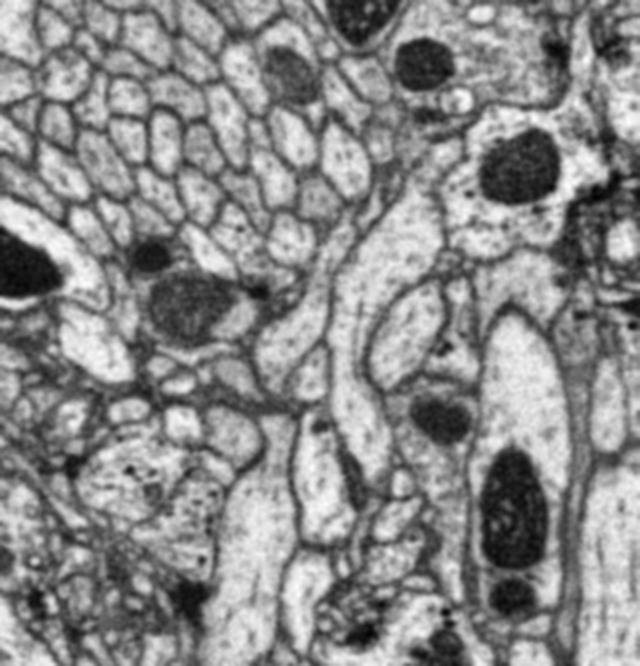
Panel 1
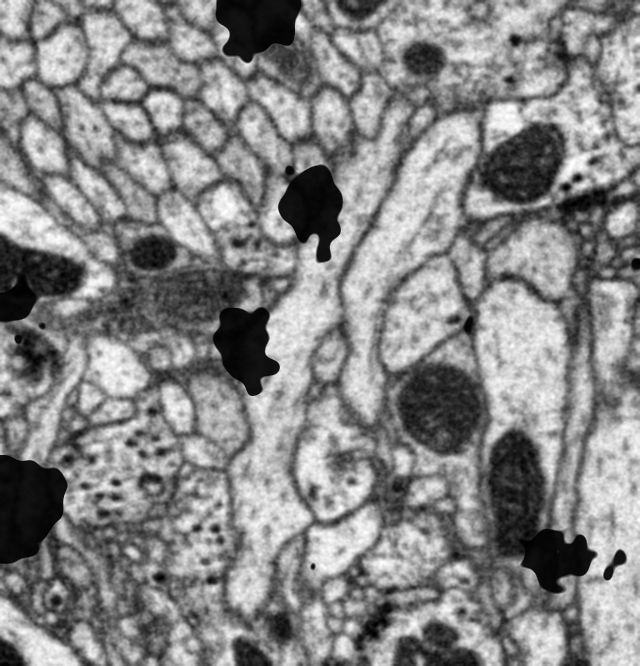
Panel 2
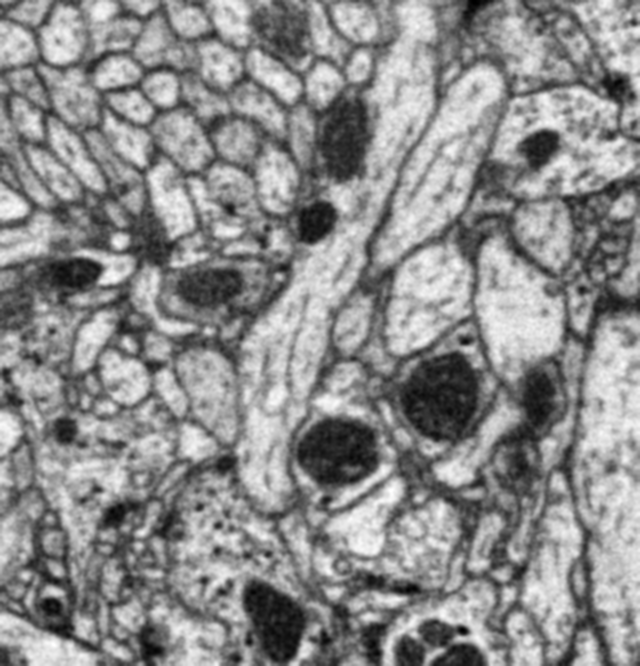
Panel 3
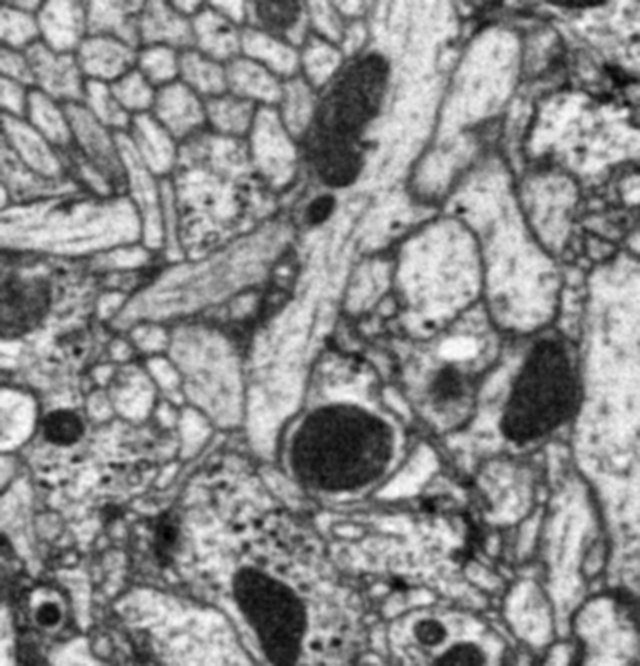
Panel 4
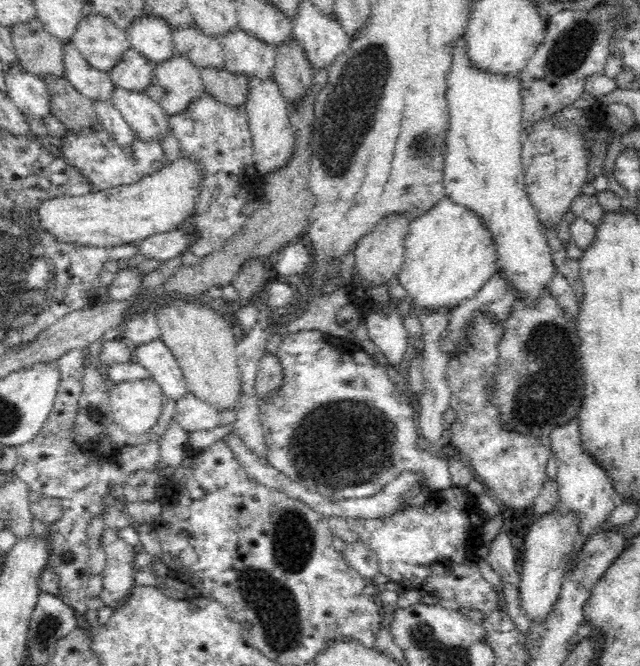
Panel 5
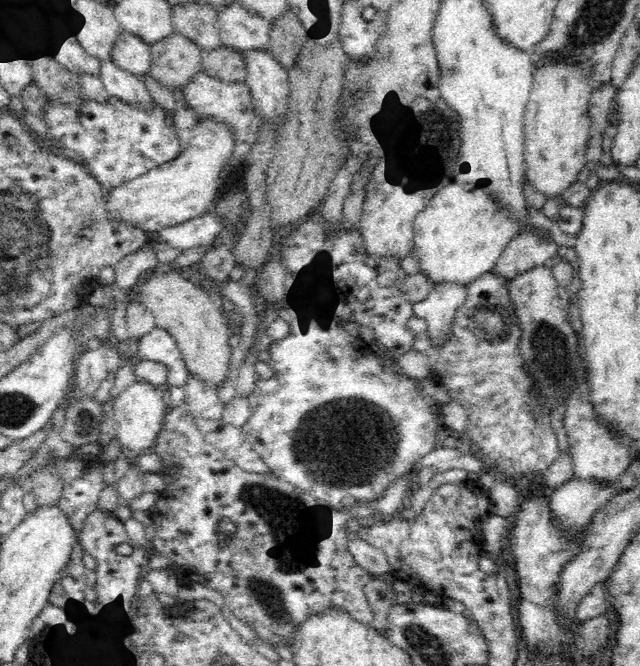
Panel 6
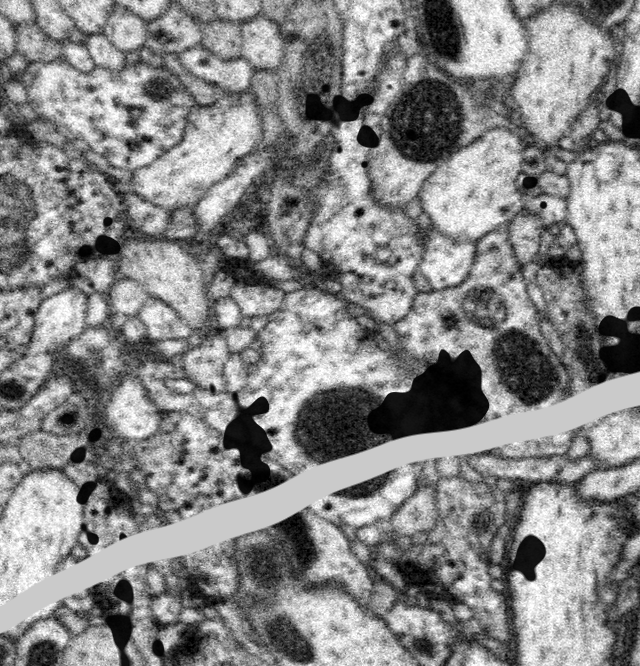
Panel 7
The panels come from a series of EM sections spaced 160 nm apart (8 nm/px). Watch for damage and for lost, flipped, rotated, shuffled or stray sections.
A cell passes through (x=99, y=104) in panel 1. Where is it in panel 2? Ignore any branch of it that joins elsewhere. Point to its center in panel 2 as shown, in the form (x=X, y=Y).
(x=107, y=36)

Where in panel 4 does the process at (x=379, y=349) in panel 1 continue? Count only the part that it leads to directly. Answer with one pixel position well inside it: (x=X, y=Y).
(x=438, y=274)

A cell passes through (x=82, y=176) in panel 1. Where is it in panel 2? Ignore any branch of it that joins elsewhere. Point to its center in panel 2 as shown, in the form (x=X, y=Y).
(x=46, y=149)

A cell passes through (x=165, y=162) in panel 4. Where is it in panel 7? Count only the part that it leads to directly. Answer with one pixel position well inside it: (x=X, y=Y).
(x=105, y=55)

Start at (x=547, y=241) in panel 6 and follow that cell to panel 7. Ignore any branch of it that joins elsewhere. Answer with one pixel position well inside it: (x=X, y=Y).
(x=552, y=208)

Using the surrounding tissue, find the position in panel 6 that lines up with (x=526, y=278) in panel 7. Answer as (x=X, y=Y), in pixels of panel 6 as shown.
(x=533, y=297)

